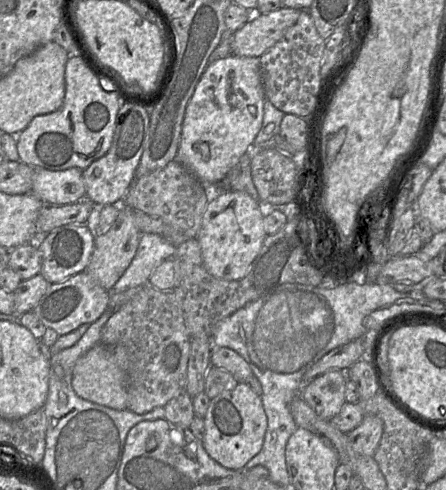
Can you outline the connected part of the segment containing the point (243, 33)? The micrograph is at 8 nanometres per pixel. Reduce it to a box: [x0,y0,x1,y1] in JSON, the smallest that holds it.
[231,7,301,58]

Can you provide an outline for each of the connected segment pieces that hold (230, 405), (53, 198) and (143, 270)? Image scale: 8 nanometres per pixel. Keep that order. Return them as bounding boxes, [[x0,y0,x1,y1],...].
[[203,382,267,470],[32,168,86,205],[110,233,176,293]]

